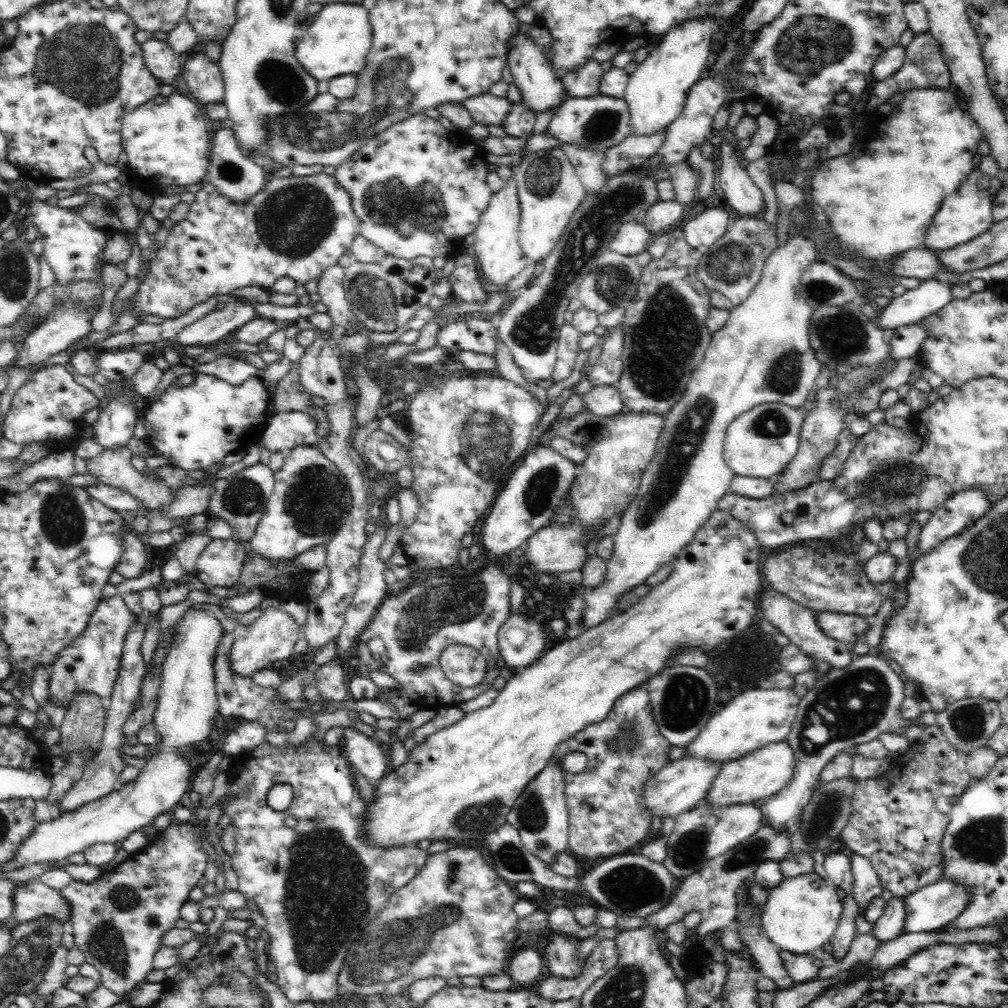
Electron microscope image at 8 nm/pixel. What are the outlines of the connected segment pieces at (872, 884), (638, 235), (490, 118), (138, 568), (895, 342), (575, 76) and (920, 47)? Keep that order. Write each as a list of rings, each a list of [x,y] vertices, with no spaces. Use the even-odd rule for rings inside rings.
[[[850,853],[850,869],[854,880],[852,895],[857,902],[860,913],[864,912],[864,904],[874,896],[880,897],[883,892],[877,873],[873,870],[868,858]]]
[[[631,220],[621,224],[614,234],[614,238],[609,242],[609,250],[618,254],[636,257],[637,254],[647,250],[652,234],[645,227],[645,224]]]
[[[488,92],[466,97],[460,105],[472,116],[474,123],[479,123],[484,127],[491,124],[502,127],[506,110],[510,108],[510,101],[506,97],[497,97]]]
[[[128,530],[124,531],[125,549],[114,572],[121,574],[124,579],[130,580],[144,574],[142,572],[148,566],[148,556],[138,536],[132,535]]]
[[[919,323],[899,327],[889,342],[890,354],[888,354],[888,359],[894,358],[894,360],[900,361],[904,358],[918,358],[918,352],[926,338],[927,332],[919,326]]]
[[[590,61],[583,67],[574,69],[561,81],[570,97],[590,98],[600,95],[599,86],[605,72],[598,61]]]
[[[926,30],[913,36],[911,42],[904,50],[904,62],[898,70],[887,79],[876,81],[870,90],[870,95],[865,105],[865,113],[871,113],[886,101],[894,99],[897,94],[918,88],[938,88],[938,90],[953,90],[951,74],[945,58],[942,56],[941,46],[936,39]]]

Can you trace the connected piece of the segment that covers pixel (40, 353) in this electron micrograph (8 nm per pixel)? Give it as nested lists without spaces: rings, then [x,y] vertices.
[[[66,303],[26,338],[26,344],[16,354],[12,366],[24,369],[46,363],[49,358],[66,351],[74,341],[86,337],[90,332],[89,316],[80,313],[72,303]]]

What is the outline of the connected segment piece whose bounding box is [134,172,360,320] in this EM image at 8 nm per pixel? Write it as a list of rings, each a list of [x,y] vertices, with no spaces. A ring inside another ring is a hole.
[[[324,172],[306,176],[273,177],[270,182],[246,198],[246,202],[232,202],[210,182],[202,180],[186,217],[174,222],[165,244],[158,248],[149,263],[145,281],[135,294],[136,316],[156,314],[176,320],[190,308],[208,298],[232,294],[232,290],[259,286],[271,291],[278,278],[288,277],[296,285],[318,280],[323,270],[336,264],[348,250],[354,234],[359,232],[358,217],[350,205],[350,193],[338,185],[334,175]]]

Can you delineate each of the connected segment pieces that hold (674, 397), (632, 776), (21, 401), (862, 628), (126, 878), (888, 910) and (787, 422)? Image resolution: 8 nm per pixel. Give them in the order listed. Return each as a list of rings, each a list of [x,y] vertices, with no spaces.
[[[678,226],[670,232],[668,250],[657,259],[652,259],[642,268],[636,288],[636,294],[625,306],[624,315],[624,342],[621,355],[622,373],[618,384],[622,403],[631,412],[655,412],[664,415],[672,406],[675,406],[686,392],[693,371],[702,364],[706,350],[710,347],[712,333],[706,327],[709,317],[710,295],[706,287],[696,279],[696,266],[702,258],[696,248],[690,246],[684,236],[684,231]]]
[[[646,684],[634,686],[632,690],[614,700],[606,718],[602,718],[600,722],[590,722],[568,740],[558,742],[554,748],[553,754],[557,755],[557,762],[560,762],[562,756],[566,756],[568,752],[576,750],[588,756],[588,766],[584,772],[565,774],[565,796],[569,811],[567,846],[574,854],[586,858],[608,859],[620,856],[626,850],[649,839],[654,815],[642,803],[645,784],[672,762],[668,754],[672,744],[658,730],[657,722],[653,721],[652,709]]]
[[[62,364],[40,368],[31,373],[28,381],[16,392],[3,422],[3,434],[21,448],[36,442],[46,446],[49,452],[74,450],[78,430],[85,424],[82,416],[98,406],[98,398],[78,386]]]
[[[838,612],[814,613],[816,625],[828,638],[852,643],[854,640],[865,641],[865,634],[869,624],[865,619],[853,614]]]
[[[175,822],[173,826],[170,826],[164,834],[158,836],[154,842],[151,842],[149,846],[146,846],[142,851],[138,853],[130,854],[127,860],[122,862],[117,866],[111,866],[104,869],[104,872],[96,882],[92,884],[81,884],[80,882],[72,882],[66,888],[62,888],[58,893],[66,899],[66,905],[70,907],[70,920],[68,920],[68,926],[73,937],[74,947],[78,948],[85,957],[85,961],[93,964],[96,969],[98,969],[98,980],[99,984],[104,986],[104,988],[112,991],[114,994],[121,996],[121,1000],[130,999],[134,994],[132,990],[134,986],[142,984],[142,980],[146,978],[146,974],[154,968],[153,961],[156,952],[163,946],[162,936],[166,934],[167,930],[170,930],[176,924],[176,920],[181,918],[181,908],[182,905],[189,900],[190,892],[197,886],[200,879],[205,878],[205,872],[207,870],[208,858],[207,854],[202,848],[201,840],[199,839],[199,834],[195,829],[195,822]]]
[[[892,897],[887,902],[883,914],[880,914],[875,922],[872,922],[872,929],[870,931],[872,931],[872,937],[878,941],[877,948],[888,944],[890,940],[894,940],[894,938],[903,934],[904,914],[906,914],[906,909],[904,909],[902,899]]]
[[[778,402],[754,406],[728,425],[723,442],[724,461],[735,476],[774,479],[797,454],[802,427],[802,414],[796,408]]]

